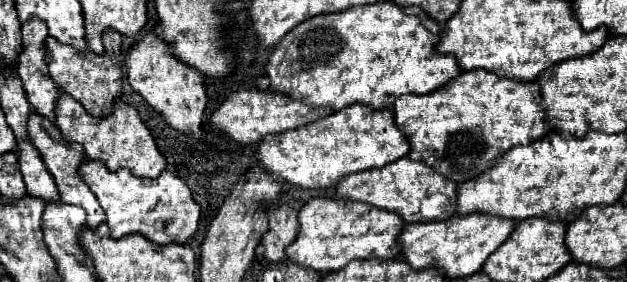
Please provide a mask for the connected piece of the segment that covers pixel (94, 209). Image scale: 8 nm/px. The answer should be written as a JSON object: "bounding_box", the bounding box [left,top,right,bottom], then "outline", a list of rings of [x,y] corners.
{"bounding_box":[29,112,107,228],"outline":[[[31,112],[31,120],[29,120],[29,138],[31,142],[35,144],[35,148],[41,152],[43,156],[43,162],[45,166],[49,168],[55,184],[57,184],[57,190],[59,190],[59,196],[63,200],[63,204],[75,204],[75,206],[81,206],[87,210],[87,226],[89,228],[97,228],[101,222],[107,220],[103,208],[99,206],[99,202],[95,200],[95,194],[87,188],[87,184],[83,184],[81,176],[79,176],[79,166],[83,164],[85,160],[85,152],[83,152],[83,146],[75,144],[75,142],[67,142],[59,128],[49,122],[47,118],[39,116],[37,112]]]}

